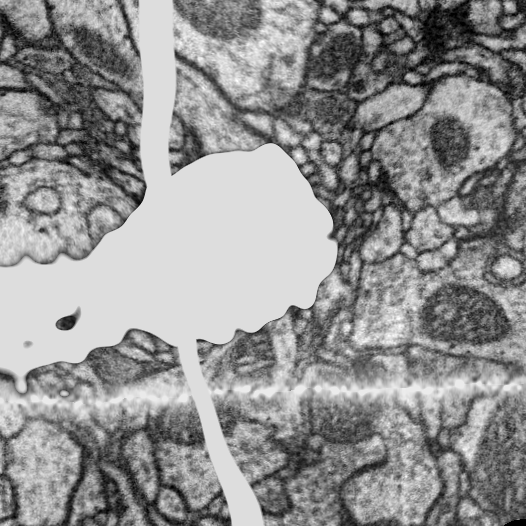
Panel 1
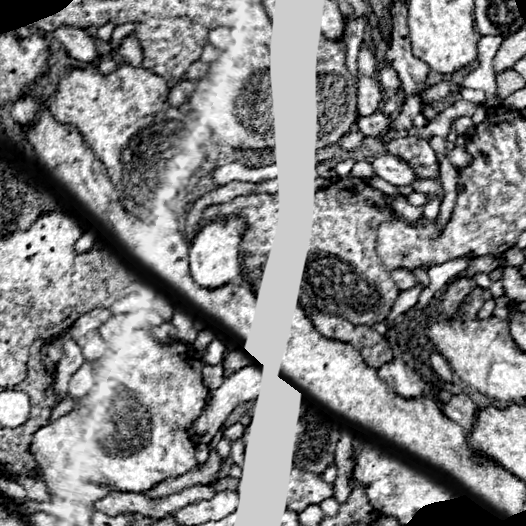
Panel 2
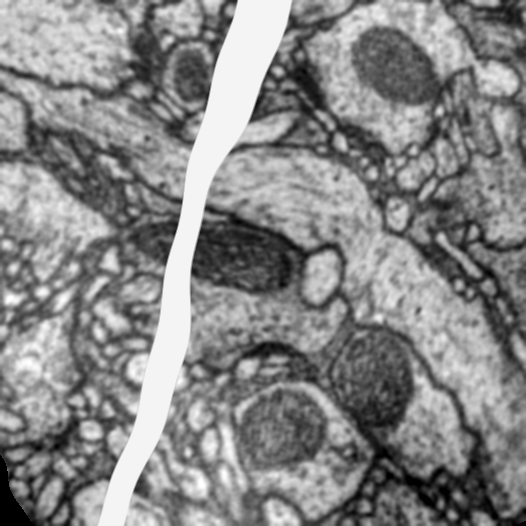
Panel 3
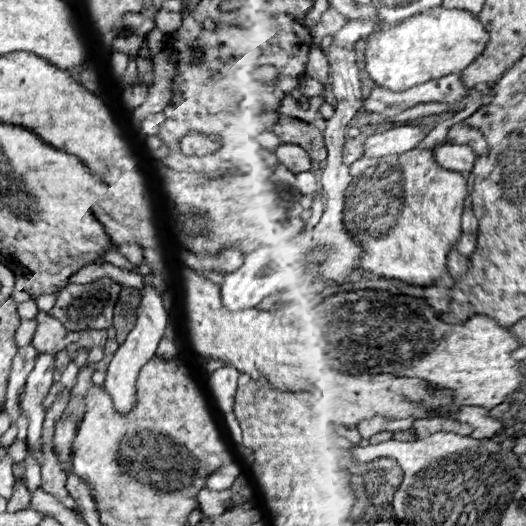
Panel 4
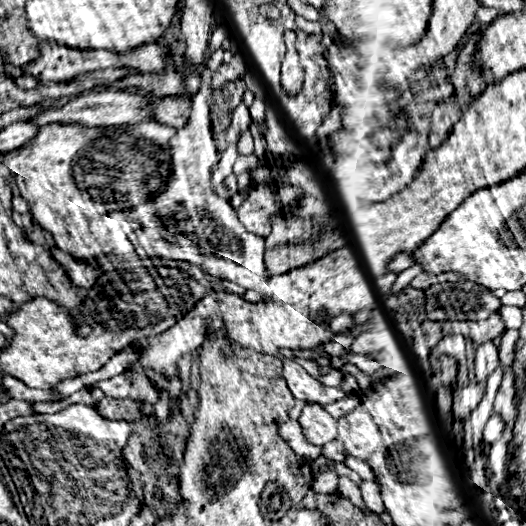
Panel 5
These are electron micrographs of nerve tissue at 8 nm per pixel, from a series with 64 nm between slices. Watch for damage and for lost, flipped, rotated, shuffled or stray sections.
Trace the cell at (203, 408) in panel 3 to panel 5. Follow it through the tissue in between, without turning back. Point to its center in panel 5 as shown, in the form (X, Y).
(169, 111)

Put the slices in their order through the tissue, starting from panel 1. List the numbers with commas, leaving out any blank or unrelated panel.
1, 5, 4, 2, 3

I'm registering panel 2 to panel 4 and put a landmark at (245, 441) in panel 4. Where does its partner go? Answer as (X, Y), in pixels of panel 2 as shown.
(111, 296)

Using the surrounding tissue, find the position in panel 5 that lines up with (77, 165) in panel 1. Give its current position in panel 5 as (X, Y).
(330, 118)

